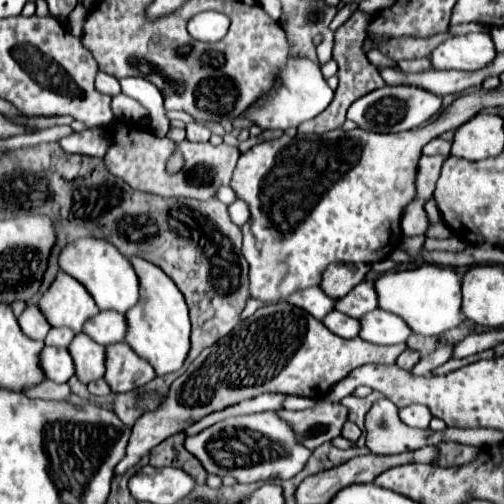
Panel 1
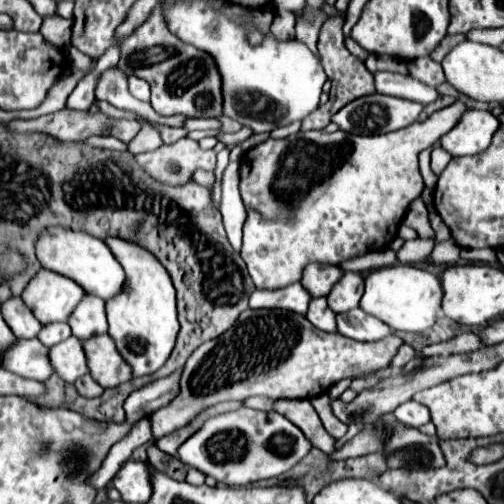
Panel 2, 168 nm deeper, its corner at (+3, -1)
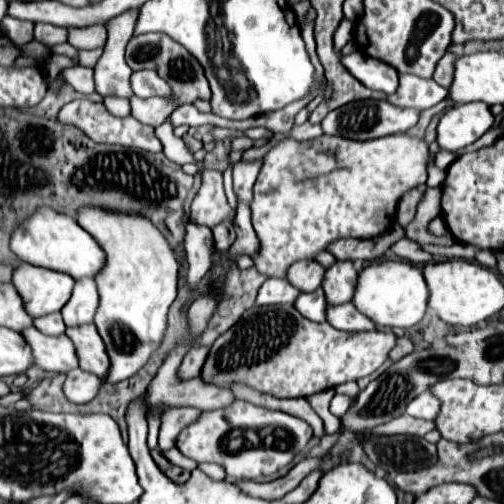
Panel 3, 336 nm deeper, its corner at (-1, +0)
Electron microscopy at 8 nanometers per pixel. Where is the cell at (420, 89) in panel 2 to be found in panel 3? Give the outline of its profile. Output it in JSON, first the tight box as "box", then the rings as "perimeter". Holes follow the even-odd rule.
{"box":[342,52,398,96],"perimeter":[[[364,52],[342,56],[342,64],[348,68],[348,72],[352,72],[354,78],[372,90],[380,90],[388,96],[398,90],[398,72],[380,60],[366,56]]]}

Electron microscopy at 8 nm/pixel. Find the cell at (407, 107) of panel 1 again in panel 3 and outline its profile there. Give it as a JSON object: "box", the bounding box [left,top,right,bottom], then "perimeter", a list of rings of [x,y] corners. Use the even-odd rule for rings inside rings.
{"box":[322,100,420,140],"perimeter":[[[358,100],[338,110],[332,110],[322,120],[322,128],[326,134],[332,134],[332,136],[344,136],[350,140],[372,140],[372,138],[382,138],[388,134],[408,132],[418,122],[418,118],[420,118],[418,110],[400,108],[388,100]]]}

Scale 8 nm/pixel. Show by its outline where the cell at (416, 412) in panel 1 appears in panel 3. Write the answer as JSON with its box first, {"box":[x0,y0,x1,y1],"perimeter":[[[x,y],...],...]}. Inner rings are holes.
{"box":[406,392,440,420],"perimeter":[[[424,392],[424,394],[416,396],[406,406],[406,414],[414,416],[414,418],[422,418],[422,420],[434,420],[436,414],[438,414],[438,410],[440,410],[440,402],[430,392]]]}

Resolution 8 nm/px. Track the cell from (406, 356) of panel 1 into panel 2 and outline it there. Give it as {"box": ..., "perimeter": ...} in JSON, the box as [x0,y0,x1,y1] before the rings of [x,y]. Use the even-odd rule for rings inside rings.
{"box":[390,343,416,369],"perimeter":[[[404,343],[404,345],[398,349],[398,353],[394,355],[394,359],[390,361],[390,367],[392,367],[392,369],[402,369],[414,355],[416,355],[416,351],[414,351],[410,345]]]}

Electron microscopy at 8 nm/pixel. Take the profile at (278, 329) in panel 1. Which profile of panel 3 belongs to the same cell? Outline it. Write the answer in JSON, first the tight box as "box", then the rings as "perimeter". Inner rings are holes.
{"box":[202,304,396,398],"perimeter":[[[288,304],[252,306],[250,310],[244,312],[244,316],[230,330],[226,330],[222,336],[216,338],[204,362],[202,380],[206,384],[214,384],[220,388],[230,388],[232,384],[246,384],[274,398],[308,398],[316,392],[334,388],[338,384],[370,376],[374,370],[378,370],[384,364],[394,344],[396,344],[396,336],[390,330],[350,334],[350,332],[332,328],[328,322],[324,324],[310,322],[294,306],[288,306]]]}

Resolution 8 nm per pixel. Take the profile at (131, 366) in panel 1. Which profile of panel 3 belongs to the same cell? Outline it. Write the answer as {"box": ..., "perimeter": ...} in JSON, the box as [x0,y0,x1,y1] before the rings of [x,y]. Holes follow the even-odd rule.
{"box":[66,324,110,380],"perimeter":[[[84,324],[84,326],[76,326],[76,328],[66,328],[66,334],[72,338],[72,342],[76,346],[80,368],[106,380],[106,376],[110,372],[110,360],[108,360],[106,348],[104,348],[104,340],[96,332],[96,326]]]}

